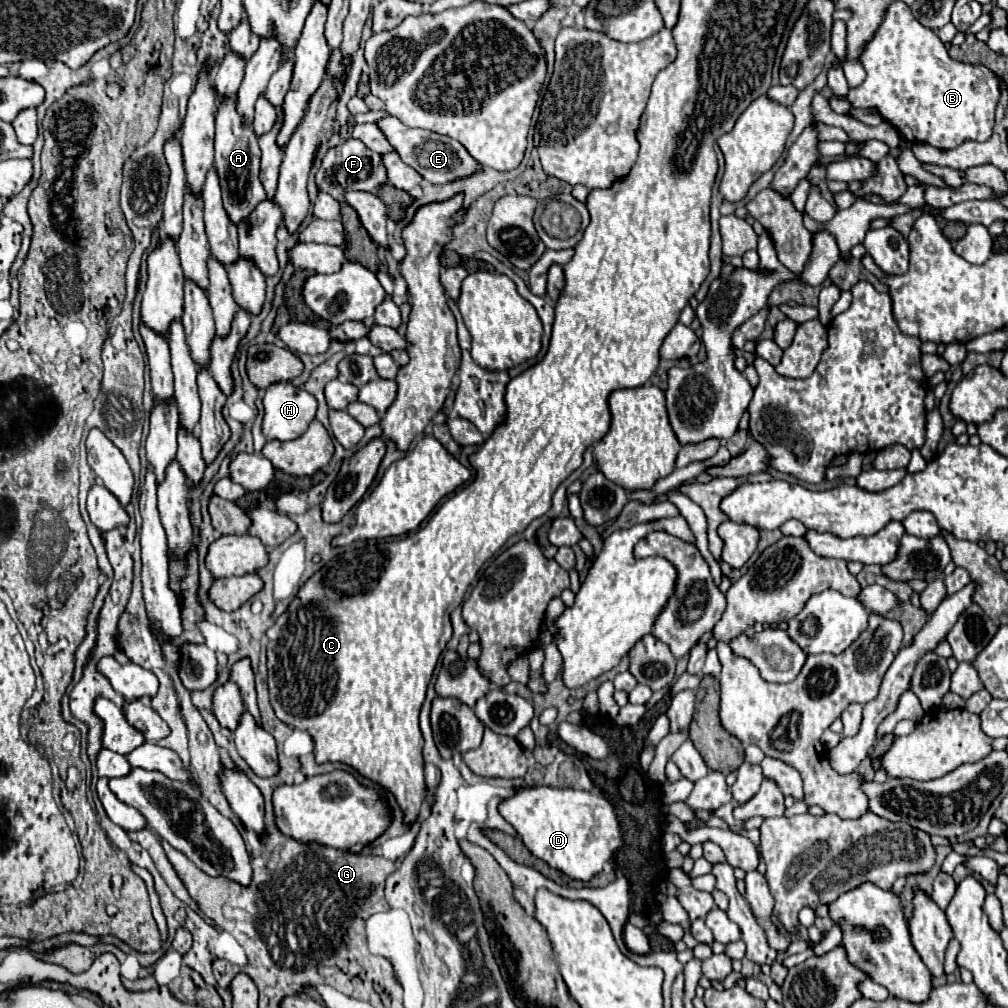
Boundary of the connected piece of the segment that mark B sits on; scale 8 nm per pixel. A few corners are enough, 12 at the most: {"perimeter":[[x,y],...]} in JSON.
{"perimeter":[[891,4],[849,90],[907,142],[989,140],[1001,78]]}

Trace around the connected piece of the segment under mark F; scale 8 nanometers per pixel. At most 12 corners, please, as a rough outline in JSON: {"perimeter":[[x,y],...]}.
{"perimeter":[[361,140],[329,148],[315,174],[319,192],[375,194],[381,154]]}

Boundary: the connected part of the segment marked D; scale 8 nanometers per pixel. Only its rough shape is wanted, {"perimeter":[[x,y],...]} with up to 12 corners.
{"perimeter":[[521,786],[499,804],[533,856],[591,880],[623,844],[611,802]]}

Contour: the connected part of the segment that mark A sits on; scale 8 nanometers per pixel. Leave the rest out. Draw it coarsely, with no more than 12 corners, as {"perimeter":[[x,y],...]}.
{"perimeter":[[217,108],[215,168],[223,206],[239,224],[265,200],[259,136]]}

